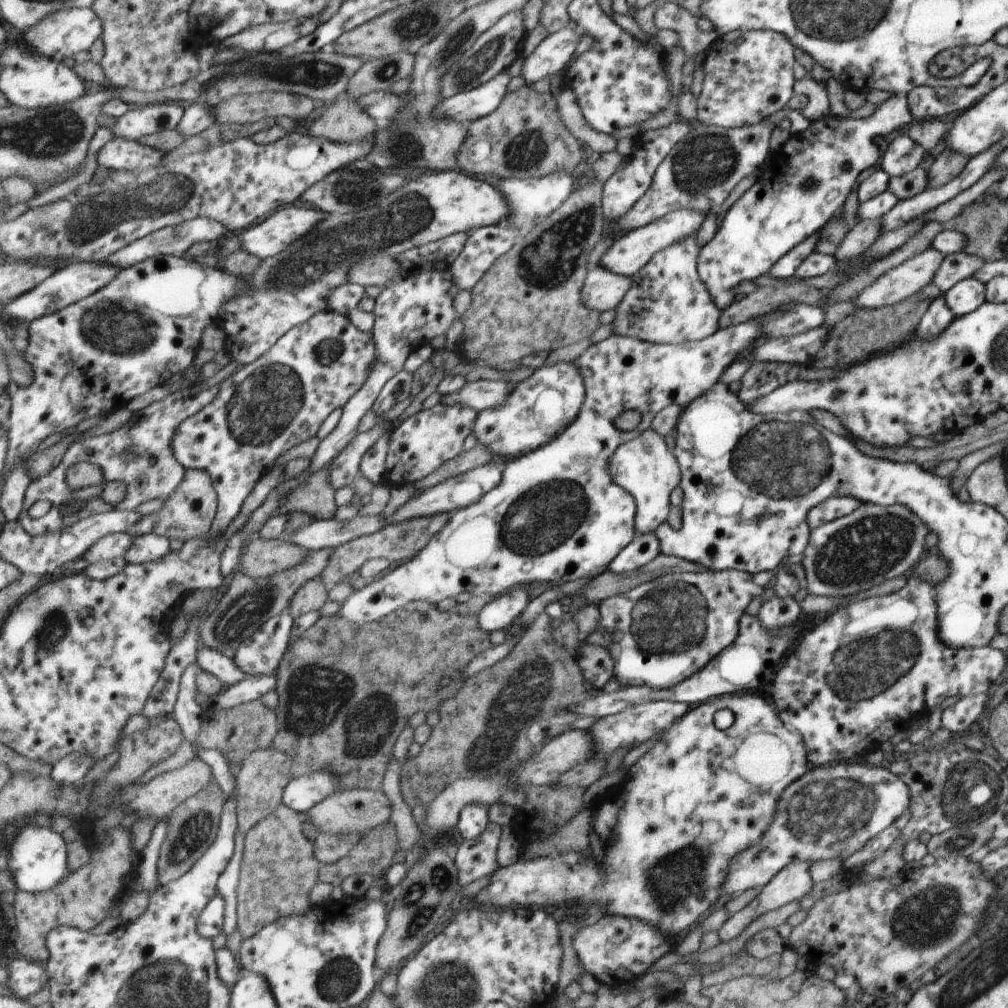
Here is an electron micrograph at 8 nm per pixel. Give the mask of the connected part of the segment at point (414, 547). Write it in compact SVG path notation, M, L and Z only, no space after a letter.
M451 513L435 517L422 517L415 520L410 519L409 521L392 525L388 527L387 530L379 530L379 532L375 532L375 534L361 536L361 538L355 541L347 542L347 544L333 550L332 560L329 560L327 568L323 570L319 579L326 582L328 590L330 591L333 585L339 584L339 582L349 581L350 575L352 573L359 573L361 568L364 567L369 560L384 559L393 562L393 564L395 564L395 562L399 562L400 564L408 562L414 557L417 557L417 552L421 553L428 547L429 542L431 542L433 538L444 531L445 526L450 520L450 514Z

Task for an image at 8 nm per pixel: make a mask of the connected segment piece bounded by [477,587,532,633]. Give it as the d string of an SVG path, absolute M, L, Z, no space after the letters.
M526 587L516 588L497 596L477 614L481 629L487 633L494 630L505 632L517 618L523 615L531 602L532 598Z

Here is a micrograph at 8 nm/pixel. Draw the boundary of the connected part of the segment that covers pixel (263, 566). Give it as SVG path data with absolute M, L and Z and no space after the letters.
M258 536L251 541L241 558L240 568L253 578L272 577L283 570L295 568L309 554L285 538L264 541Z

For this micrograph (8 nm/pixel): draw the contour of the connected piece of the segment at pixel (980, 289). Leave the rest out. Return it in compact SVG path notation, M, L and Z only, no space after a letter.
M964 279L943 293L945 305L954 317L968 315L986 300L984 285L976 279Z

